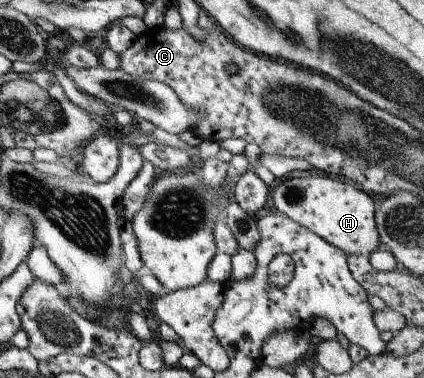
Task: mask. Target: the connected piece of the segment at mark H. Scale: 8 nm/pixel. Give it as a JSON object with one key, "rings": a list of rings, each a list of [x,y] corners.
{"rings":[[[313,171],[307,177],[289,177],[281,181],[271,191],[271,203],[283,216],[341,249],[346,255],[368,256],[380,246],[373,201],[369,194],[355,189],[351,183],[343,183],[340,179],[318,175]]]}

